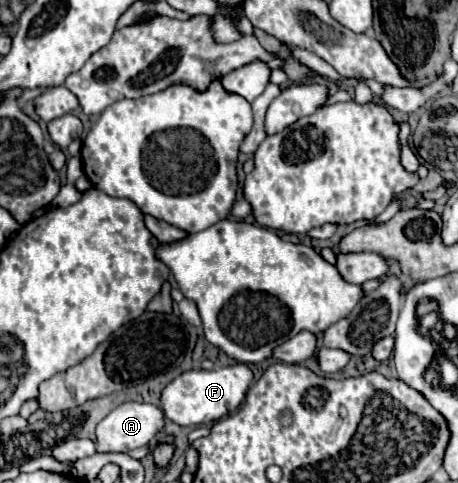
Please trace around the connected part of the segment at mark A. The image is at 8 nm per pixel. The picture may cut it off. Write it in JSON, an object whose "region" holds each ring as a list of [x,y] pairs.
{"region":[[[124,403],[110,411],[96,427],[98,451],[126,453],[144,447],[164,427],[158,405]]]}

